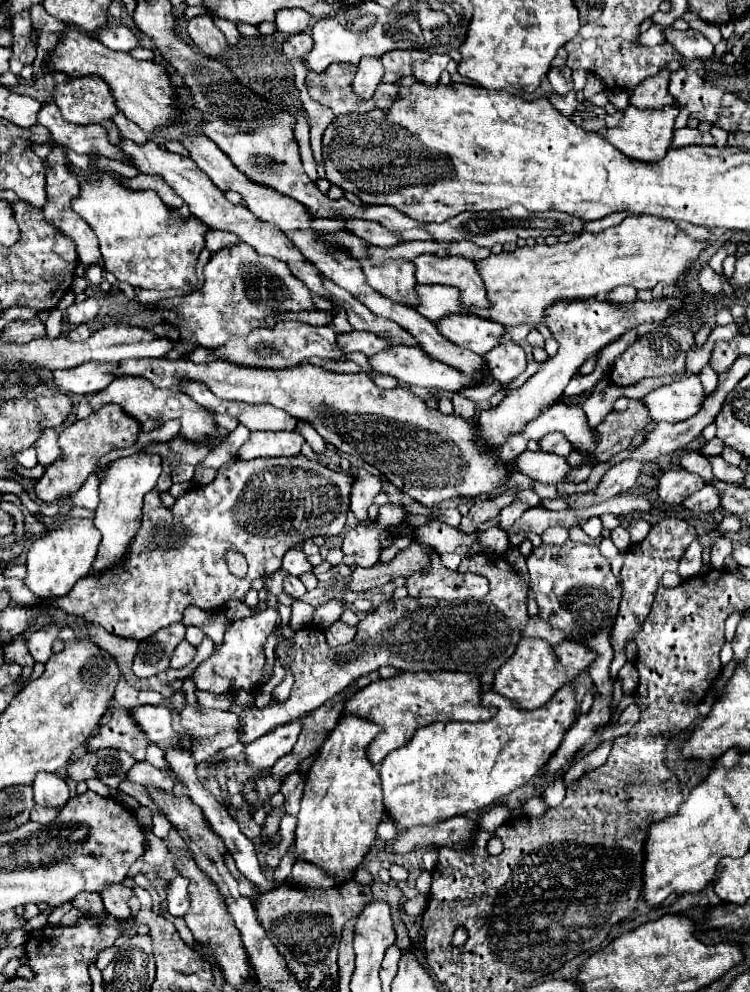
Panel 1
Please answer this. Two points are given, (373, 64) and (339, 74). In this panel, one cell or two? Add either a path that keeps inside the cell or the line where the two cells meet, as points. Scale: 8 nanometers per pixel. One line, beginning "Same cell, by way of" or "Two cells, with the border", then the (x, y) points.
Two cells, with the border (357, 66), (356, 75), (354, 81), (352, 82), (352, 88), (355, 90), (356, 96), (360, 96), (362, 100), (368, 100)

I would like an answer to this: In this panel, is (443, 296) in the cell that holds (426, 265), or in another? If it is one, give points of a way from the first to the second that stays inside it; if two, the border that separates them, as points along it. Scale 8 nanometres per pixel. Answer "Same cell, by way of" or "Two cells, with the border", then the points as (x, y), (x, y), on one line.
Two cells, with the border (418, 284), (446, 285), (458, 289), (460, 295), (459, 301), (462, 302), (462, 306), (464, 308)

